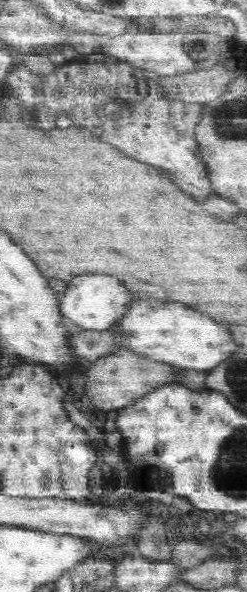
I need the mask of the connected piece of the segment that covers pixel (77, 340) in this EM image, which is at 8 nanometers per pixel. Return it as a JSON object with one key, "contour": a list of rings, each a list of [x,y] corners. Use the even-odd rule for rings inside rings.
{"contour":[[[68,321],[67,325],[70,329],[70,340],[76,349],[76,358],[86,358],[94,362],[128,346],[125,332],[121,330],[82,328],[72,321]]]}

